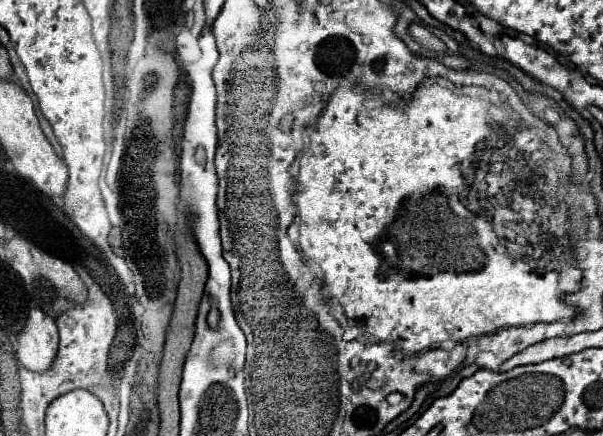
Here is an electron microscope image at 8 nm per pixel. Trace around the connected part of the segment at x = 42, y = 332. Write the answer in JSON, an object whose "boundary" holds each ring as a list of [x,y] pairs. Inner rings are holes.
{"boundary":[[[39,307],[29,309],[23,329],[17,333],[17,359],[31,371],[45,371],[57,353],[59,335],[55,321]]]}

